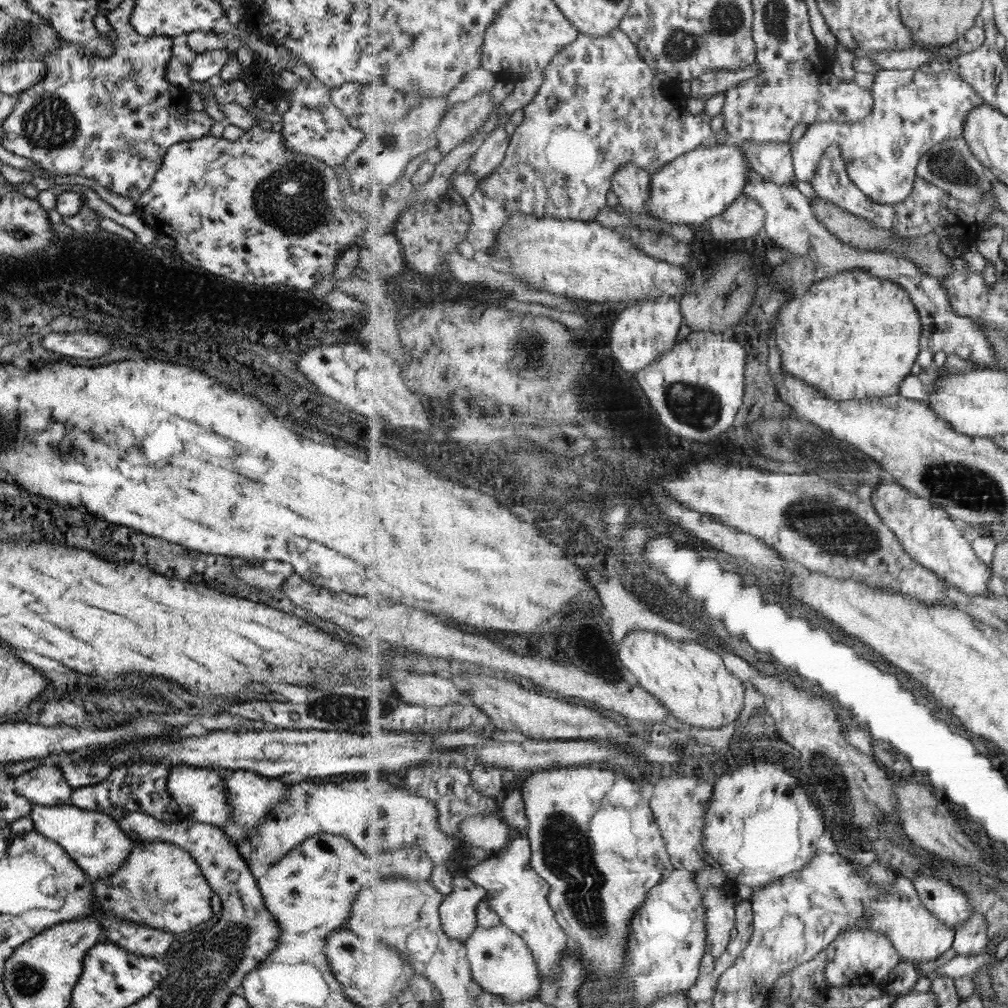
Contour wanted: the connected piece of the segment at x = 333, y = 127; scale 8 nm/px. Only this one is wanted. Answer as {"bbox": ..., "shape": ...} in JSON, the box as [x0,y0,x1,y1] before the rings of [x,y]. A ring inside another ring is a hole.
{"bbox":[270,81,363,167],"shape":[[[302,81],[286,93],[270,91],[277,98],[286,97],[289,108],[281,115],[282,128],[278,132],[285,148],[293,152],[314,156],[331,167],[342,165],[346,156],[357,148],[363,138],[363,131],[353,128],[346,116],[330,102],[330,89],[313,81]]]}

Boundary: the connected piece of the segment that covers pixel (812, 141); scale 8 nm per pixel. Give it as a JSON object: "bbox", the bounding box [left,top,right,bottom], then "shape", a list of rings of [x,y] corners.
{"bbox":[790,67,984,205],"shape":[[[945,67],[940,73],[925,73],[917,69],[880,70],[874,74],[874,84],[871,86],[875,97],[874,110],[869,116],[855,125],[833,124],[821,122],[809,126],[807,134],[790,143],[793,148],[793,164],[798,180],[811,182],[820,167],[825,151],[833,145],[841,145],[841,152],[846,159],[848,175],[857,186],[867,193],[867,196],[884,205],[894,205],[903,202],[912,194],[916,184],[917,169],[923,156],[929,154],[936,144],[964,136],[965,121],[969,113],[984,103],[977,90],[969,81],[963,80],[959,72]]]}

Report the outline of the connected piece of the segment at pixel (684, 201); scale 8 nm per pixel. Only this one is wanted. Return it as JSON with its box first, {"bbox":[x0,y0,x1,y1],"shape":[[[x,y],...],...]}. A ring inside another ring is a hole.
{"bbox":[648,140,753,229],"shape":[[[731,140],[677,157],[652,174],[652,197],[648,200],[652,224],[666,229],[667,224],[692,226],[710,222],[744,194],[749,171],[753,168],[744,155],[743,145]]]}

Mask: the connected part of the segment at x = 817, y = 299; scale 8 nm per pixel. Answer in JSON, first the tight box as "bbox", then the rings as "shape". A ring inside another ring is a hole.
{"bbox":[771,269,924,400],"shape":[[[851,269],[820,278],[805,293],[777,309],[771,340],[780,354],[785,373],[804,380],[831,400],[853,400],[897,395],[897,390],[922,351],[924,325],[912,297],[900,284],[883,280],[866,269]]]}

